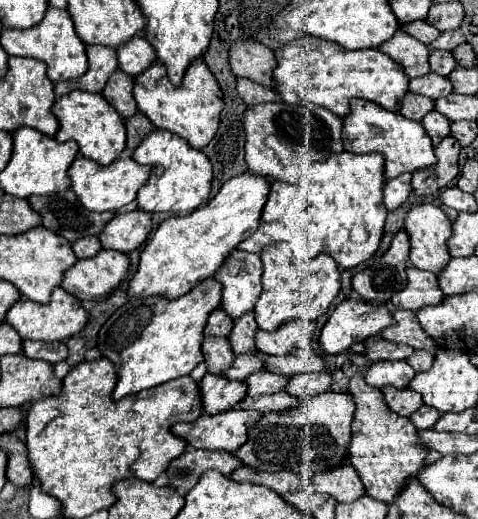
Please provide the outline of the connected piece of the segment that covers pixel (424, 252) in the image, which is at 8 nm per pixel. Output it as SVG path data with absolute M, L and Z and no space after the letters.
M417 205L407 213L405 231L411 237L411 265L439 275L451 259L447 251L447 239L453 235L449 217L437 205Z

